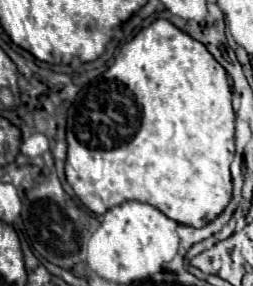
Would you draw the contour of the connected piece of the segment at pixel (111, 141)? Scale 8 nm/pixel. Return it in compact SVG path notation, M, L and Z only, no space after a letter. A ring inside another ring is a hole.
M157 19L153 21L147 29L139 31L129 43L121 47L121 51L115 57L115 63L97 79L91 83L91 89L81 89L75 103L69 109L67 117L67 163L65 163L65 175L67 183L73 187L75 195L81 199L81 203L97 213L103 215L107 209L121 205L123 201L141 201L157 207L163 211L169 219L181 223L181 225L191 225L191 227L203 227L211 223L229 203L231 199L231 173L229 165L235 155L235 111L231 107L231 87L227 81L227 71L213 59L213 55L193 37L177 29L171 21L167 19Z

